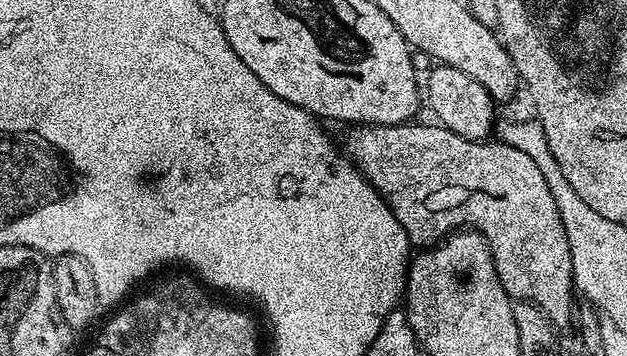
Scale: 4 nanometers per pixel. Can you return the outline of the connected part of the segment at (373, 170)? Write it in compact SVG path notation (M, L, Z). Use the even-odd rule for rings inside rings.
M402 124L400 126L366 126L358 125L357 130L349 138L348 157L353 159L357 169L361 171L362 176L368 180L379 192L379 196L385 199L386 204L391 208L395 220L403 224L403 232L407 232L410 243L417 248L428 248L437 245L443 238L462 229L478 230L487 240L491 248L493 263L497 269L499 280L503 288L509 294L510 298L523 302L534 302L540 310L545 311L549 321L554 327L561 328L569 322L569 313L573 310L573 296L575 297L575 287L573 283L571 247L567 240L567 230L564 227L563 220L560 219L559 210L556 208L555 197L551 196L551 191L547 188L547 182L539 172L539 167L535 164L526 152L519 148L512 147L500 140L467 140L455 132L451 132L446 126L432 124L433 126L413 126L417 124Z

